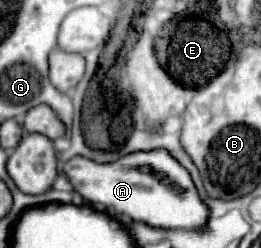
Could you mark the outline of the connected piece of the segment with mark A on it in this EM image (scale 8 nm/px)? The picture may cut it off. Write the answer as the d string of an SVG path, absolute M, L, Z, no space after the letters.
M150 149L150 151L134 151L128 153L112 163L96 163L88 157L74 157L64 165L64 173L74 185L74 191L80 193L90 203L102 203L108 211L116 213L118 217L130 219L134 223L146 223L158 229L206 229L210 209L200 199L190 173L166 151L166 149Z

